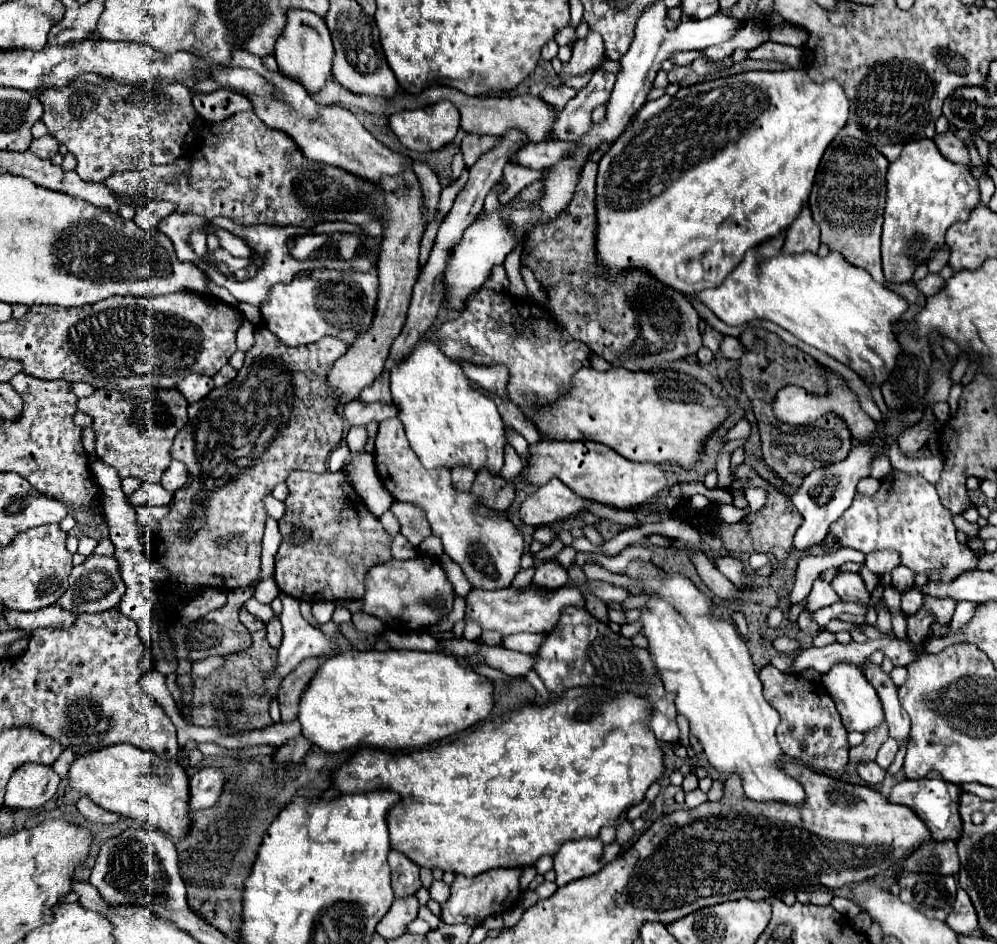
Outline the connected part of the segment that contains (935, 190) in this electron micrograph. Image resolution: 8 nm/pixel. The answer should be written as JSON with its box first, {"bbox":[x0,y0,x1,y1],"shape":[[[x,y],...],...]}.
{"bbox":[881,140,979,282],"shape":[[[933,140],[905,144],[901,156],[887,170],[887,206],[881,238],[883,272],[887,282],[909,282],[915,268],[945,244],[945,232],[955,222],[965,222],[979,204],[979,184],[967,166],[941,156]]]}

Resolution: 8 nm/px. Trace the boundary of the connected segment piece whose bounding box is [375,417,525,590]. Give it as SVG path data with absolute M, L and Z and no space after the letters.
M398 417L379 423L375 464L383 486L395 500L413 502L425 510L433 536L441 538L445 554L461 566L465 578L473 588L499 590L511 586L515 574L521 570L521 556L525 548L523 534L507 518L485 518L473 514L473 508L479 506L479 502L471 492L459 492L453 488L449 468L423 468L417 454L407 442L405 428Z

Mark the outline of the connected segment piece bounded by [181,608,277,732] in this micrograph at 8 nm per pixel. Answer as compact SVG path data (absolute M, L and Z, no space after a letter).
M245 608L239 610L239 620L251 632L253 644L247 652L229 654L221 668L217 668L207 678L193 678L193 710L181 710L183 716L189 718L195 726L219 726L229 732L247 732L247 730L261 730L273 724L269 716L269 696L265 680L277 668L277 650L269 646L265 638L265 622L251 616Z

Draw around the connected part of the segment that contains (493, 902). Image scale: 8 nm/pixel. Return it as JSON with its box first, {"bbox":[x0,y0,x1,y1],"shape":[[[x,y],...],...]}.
{"bbox":[441,868,521,928],"shape":[[[495,868],[495,870],[487,870],[479,876],[473,878],[465,878],[465,876],[455,876],[455,882],[451,884],[451,898],[441,906],[441,920],[445,924],[459,924],[465,922],[471,928],[477,928],[479,922],[483,922],[483,918],[491,916],[491,914],[505,914],[509,910],[513,910],[519,904],[519,876],[521,876],[521,868]]]}

